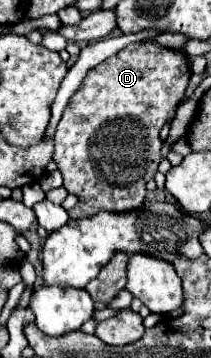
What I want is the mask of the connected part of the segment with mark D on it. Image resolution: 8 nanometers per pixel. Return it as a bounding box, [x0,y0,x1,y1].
[53,43,189,219]

